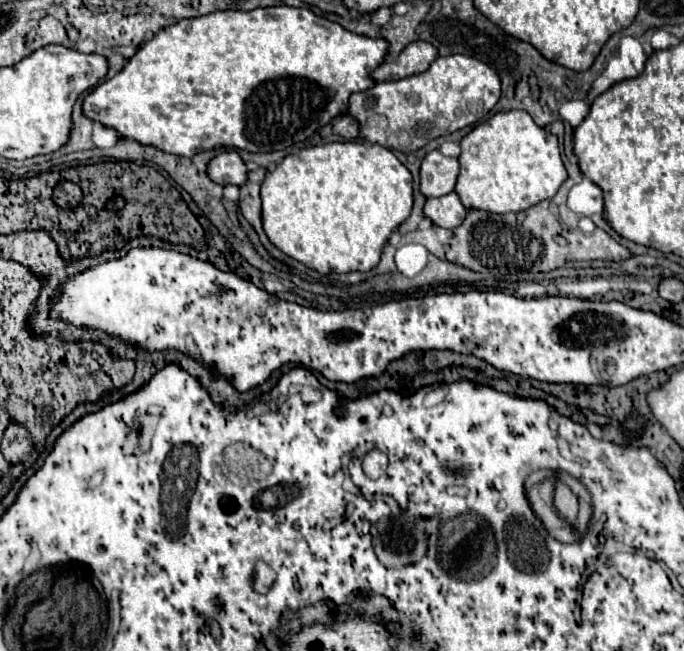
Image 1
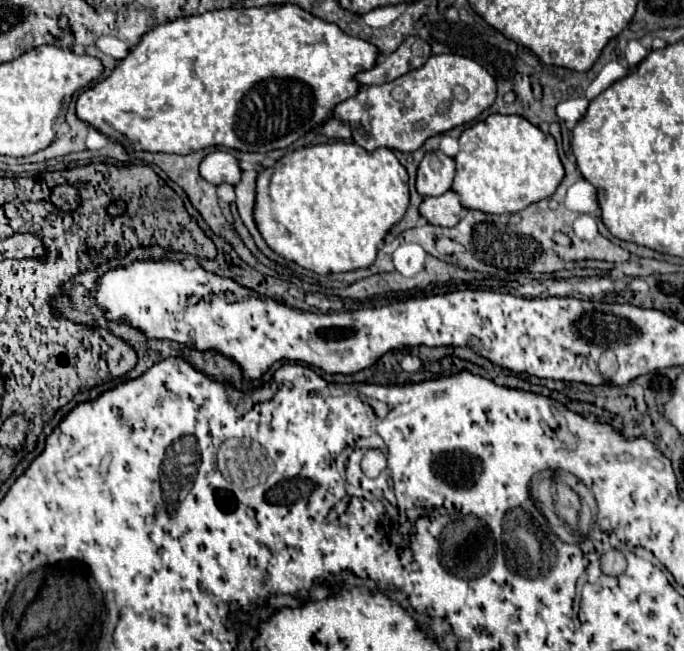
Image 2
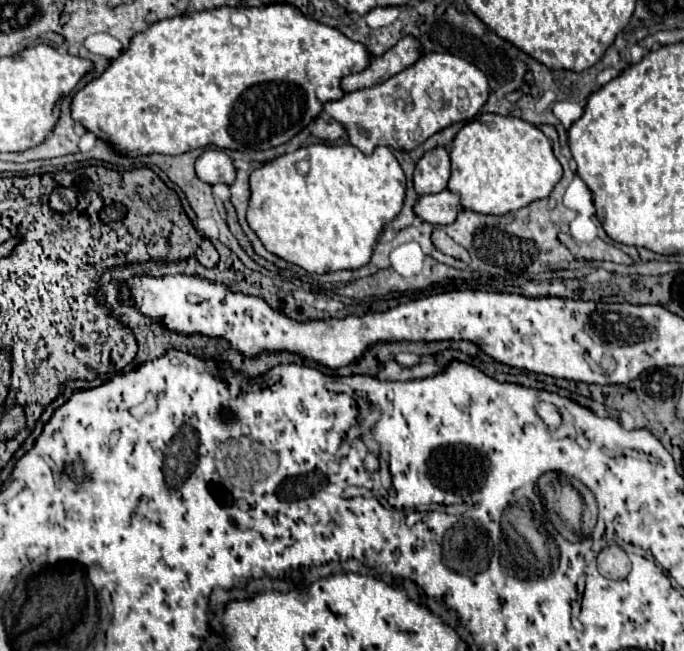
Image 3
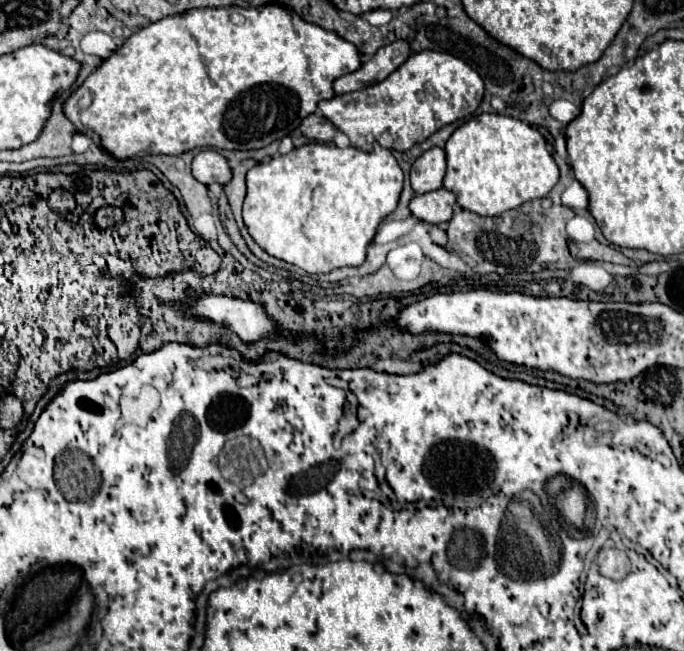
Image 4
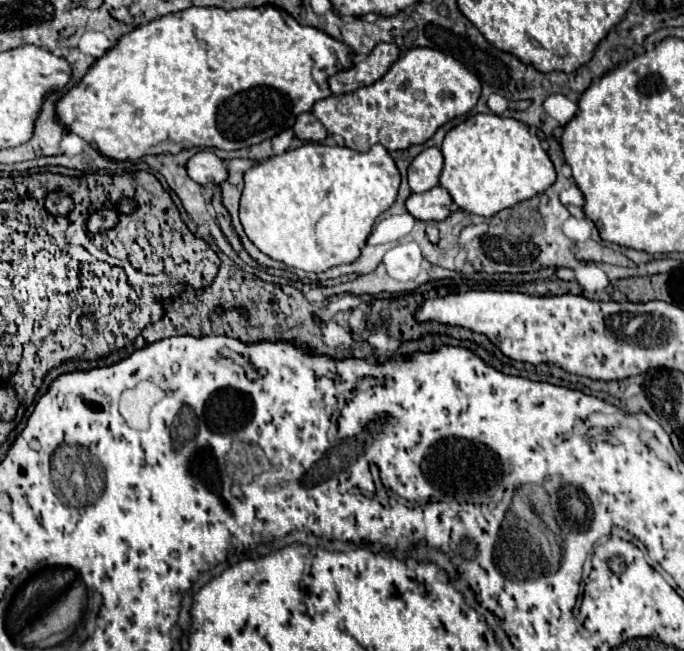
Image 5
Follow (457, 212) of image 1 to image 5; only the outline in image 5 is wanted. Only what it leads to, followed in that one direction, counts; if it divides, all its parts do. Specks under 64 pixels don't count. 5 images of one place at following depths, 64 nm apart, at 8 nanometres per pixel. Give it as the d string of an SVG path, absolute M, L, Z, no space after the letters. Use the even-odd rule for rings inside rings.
M436 186L420 194L410 194L406 200L406 210L416 220L444 220L452 212L452 198L448 190Z

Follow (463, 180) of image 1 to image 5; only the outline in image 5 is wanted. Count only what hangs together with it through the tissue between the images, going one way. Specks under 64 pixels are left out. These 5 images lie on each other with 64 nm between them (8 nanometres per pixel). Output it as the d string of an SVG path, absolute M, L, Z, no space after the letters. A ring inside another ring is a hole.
M474 114L446 134L440 150L444 154L440 186L446 188L454 204L458 204L458 208L462 208L468 214L490 218L504 208L510 208L522 200L528 200L544 192L556 180L552 160L548 158L546 150L540 146L540 138L532 134L526 124L514 118L502 118L496 114Z

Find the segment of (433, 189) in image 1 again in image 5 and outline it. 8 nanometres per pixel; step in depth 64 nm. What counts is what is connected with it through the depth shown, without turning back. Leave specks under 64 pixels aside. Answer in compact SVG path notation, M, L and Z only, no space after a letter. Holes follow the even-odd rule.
M440 148L422 150L408 166L408 184L410 184L412 192L426 192L426 190L438 186L440 170L442 170Z

